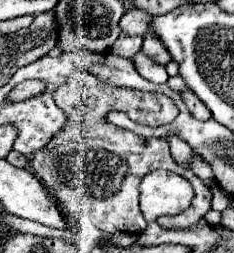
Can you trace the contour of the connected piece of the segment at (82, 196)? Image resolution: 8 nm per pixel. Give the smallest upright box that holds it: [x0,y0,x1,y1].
[29,123,211,235]

